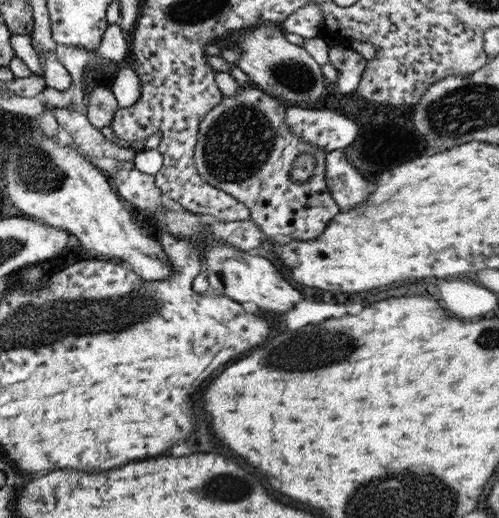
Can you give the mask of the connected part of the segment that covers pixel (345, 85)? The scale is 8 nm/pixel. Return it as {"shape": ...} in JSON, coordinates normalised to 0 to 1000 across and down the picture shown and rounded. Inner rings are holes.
{"shape":[[[659,89],[655,97],[657,122],[667,125],[675,154],[673,176],[679,183],[695,183],[715,168],[735,118],[715,100],[691,89]]]}

